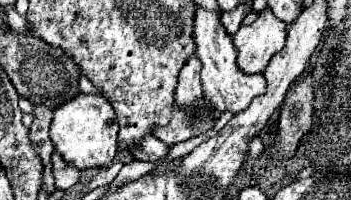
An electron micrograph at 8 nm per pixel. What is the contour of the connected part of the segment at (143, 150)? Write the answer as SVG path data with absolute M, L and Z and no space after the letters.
M146 136L142 140L142 144L134 150L130 150L138 160L146 160L146 162L164 162L168 158L170 146L162 140L158 140L156 136Z

